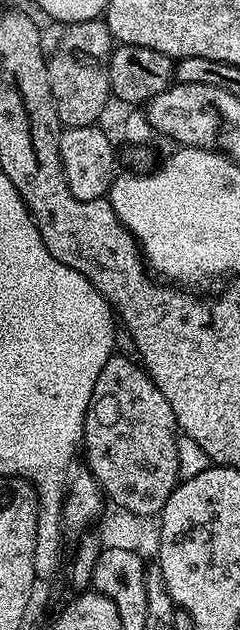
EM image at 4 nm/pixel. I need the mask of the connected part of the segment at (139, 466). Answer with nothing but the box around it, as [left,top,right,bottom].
[81,353,181,516]

